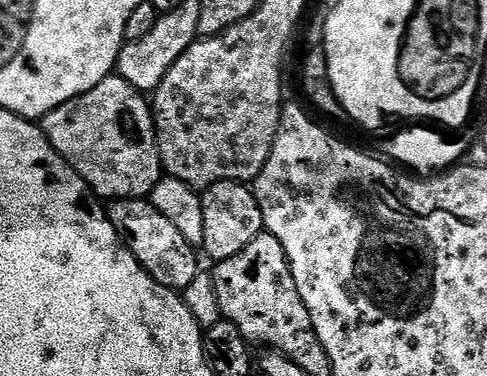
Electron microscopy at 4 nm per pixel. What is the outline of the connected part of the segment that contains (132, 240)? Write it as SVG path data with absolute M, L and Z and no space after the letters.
M114 199L107 204L108 220L118 233L118 237L128 247L129 253L140 262L144 272L158 285L169 287L171 291L182 293L194 281L198 274L196 267L197 248L190 245L174 229L174 224L167 217L162 217L158 209L148 199Z

